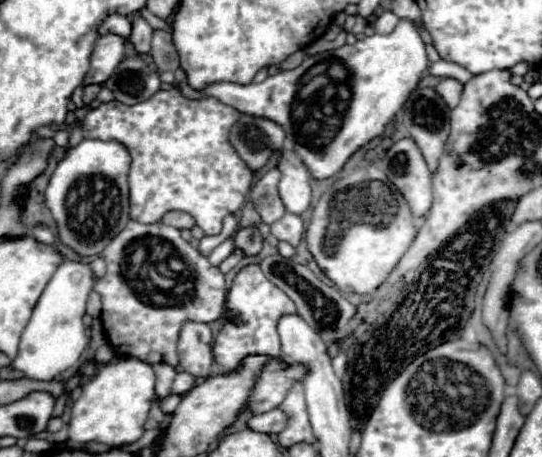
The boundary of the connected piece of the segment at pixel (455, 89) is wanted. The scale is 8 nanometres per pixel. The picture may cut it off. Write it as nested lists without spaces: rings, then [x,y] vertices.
[[[442,79],[436,87],[436,93],[446,101],[446,105],[452,109],[454,105],[458,105],[460,95],[462,95],[462,83],[456,79]]]

